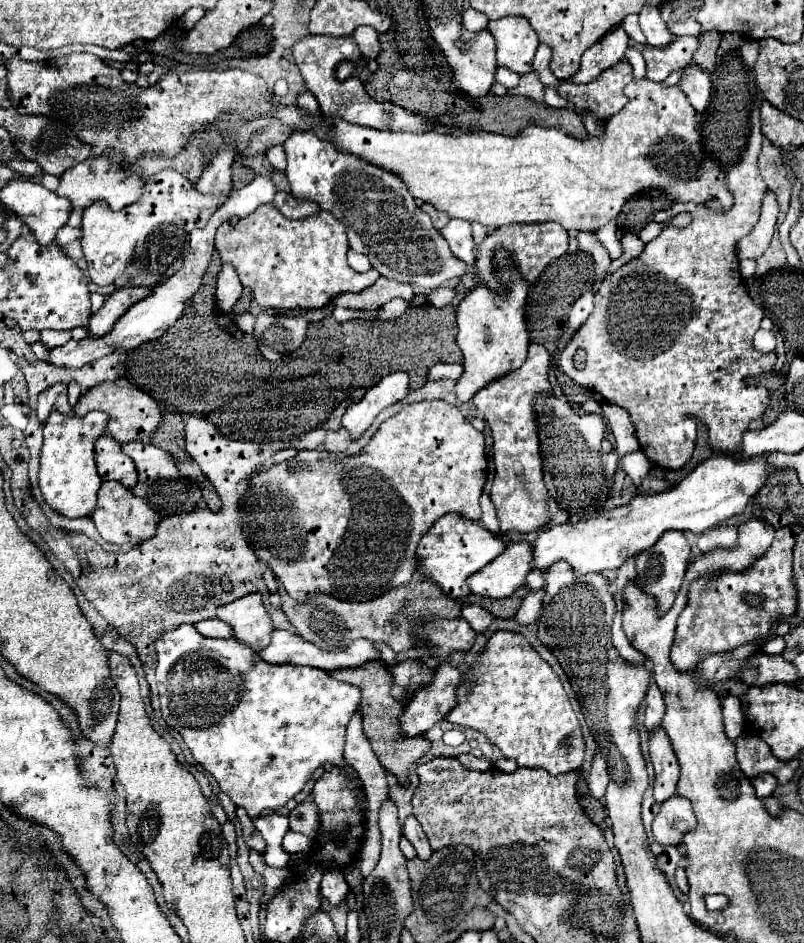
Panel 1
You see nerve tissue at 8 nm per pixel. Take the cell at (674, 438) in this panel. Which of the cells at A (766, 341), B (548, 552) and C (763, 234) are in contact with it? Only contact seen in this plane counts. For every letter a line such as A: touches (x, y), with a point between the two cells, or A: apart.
A: touches (756, 349)
B: touches (725, 454)
C: touches (753, 226)

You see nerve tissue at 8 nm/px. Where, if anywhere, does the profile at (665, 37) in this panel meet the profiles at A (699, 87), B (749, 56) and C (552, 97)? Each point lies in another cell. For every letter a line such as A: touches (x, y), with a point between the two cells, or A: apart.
A: apart
B: apart
C: apart

